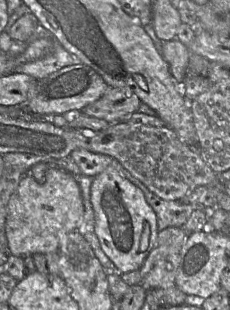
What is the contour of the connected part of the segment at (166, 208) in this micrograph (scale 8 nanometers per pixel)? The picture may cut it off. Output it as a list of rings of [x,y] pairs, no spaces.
[[[142,186],[142,192],[145,196],[146,201],[152,207],[156,214],[158,232],[168,227],[182,227],[189,219],[191,213],[196,209],[210,209],[210,212],[213,210],[212,208],[205,208],[203,205],[186,203],[183,200],[162,199],[156,194],[154,194],[147,186]]]

